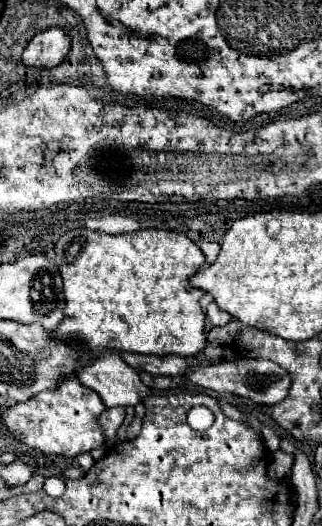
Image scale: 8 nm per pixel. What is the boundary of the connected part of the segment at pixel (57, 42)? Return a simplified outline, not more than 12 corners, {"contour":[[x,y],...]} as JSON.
{"contour":[[52,27],[32,37],[22,65],[52,69],[64,61],[68,35]]}

